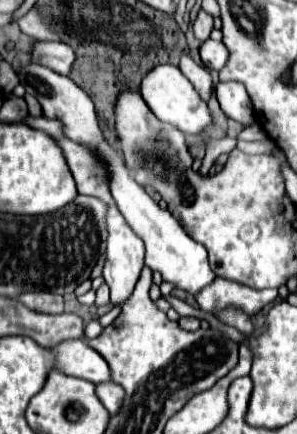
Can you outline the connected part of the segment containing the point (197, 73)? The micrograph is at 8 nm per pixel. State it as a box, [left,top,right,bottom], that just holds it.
[180,51,214,101]

